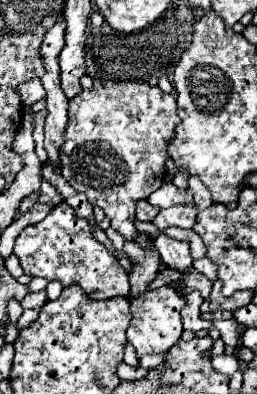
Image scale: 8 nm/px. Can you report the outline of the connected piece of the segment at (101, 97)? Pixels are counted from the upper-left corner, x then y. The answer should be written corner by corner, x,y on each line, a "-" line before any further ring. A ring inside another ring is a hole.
98,79
98,81
94,83
92,89
84,89
80,95
76,95
74,99
70,99
66,143
64,143
62,149
60,149
60,161
62,161
62,169
60,169
60,171
62,171
64,179
66,179
76,191
86,193
88,201
90,201
92,205
98,205
98,207
108,215
108,219
112,221
112,227
114,227
120,235
124,235
126,241
134,241
136,245
142,245
142,247
148,249
148,251
154,251
154,243
152,243
150,237
146,237
144,233
140,233
140,231
136,229
136,225
134,225
134,219
136,219
136,205
138,205
140,199
148,197
150,193
154,193
154,191
164,183
164,179
166,179
166,161
170,159
170,155
166,153
166,147
168,147
168,141
174,137
174,129
176,129
178,121
180,121
180,117
176,115
176,99
174,99
170,93
164,93
158,85
136,83
136,81
116,81
116,79

